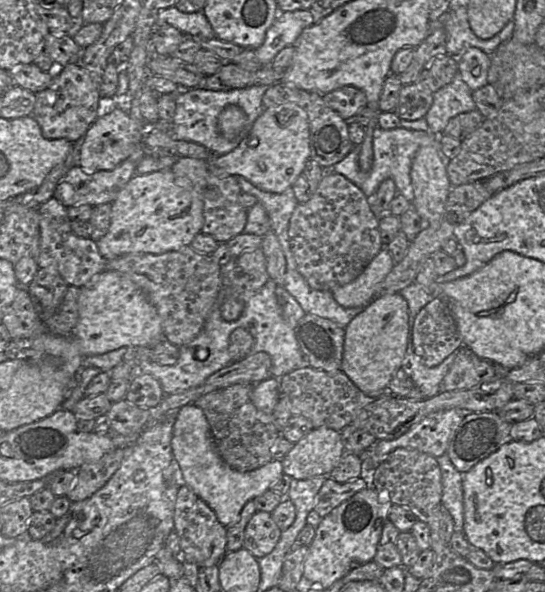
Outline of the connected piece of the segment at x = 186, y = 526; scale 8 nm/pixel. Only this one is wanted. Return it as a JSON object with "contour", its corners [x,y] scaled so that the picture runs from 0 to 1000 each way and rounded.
{"contour":[[[332,818],[319,860],[319,897],[330,909],[332,944],[365,959],[400,954],[418,932],[417,890],[407,887],[394,865],[343,819]]]}

